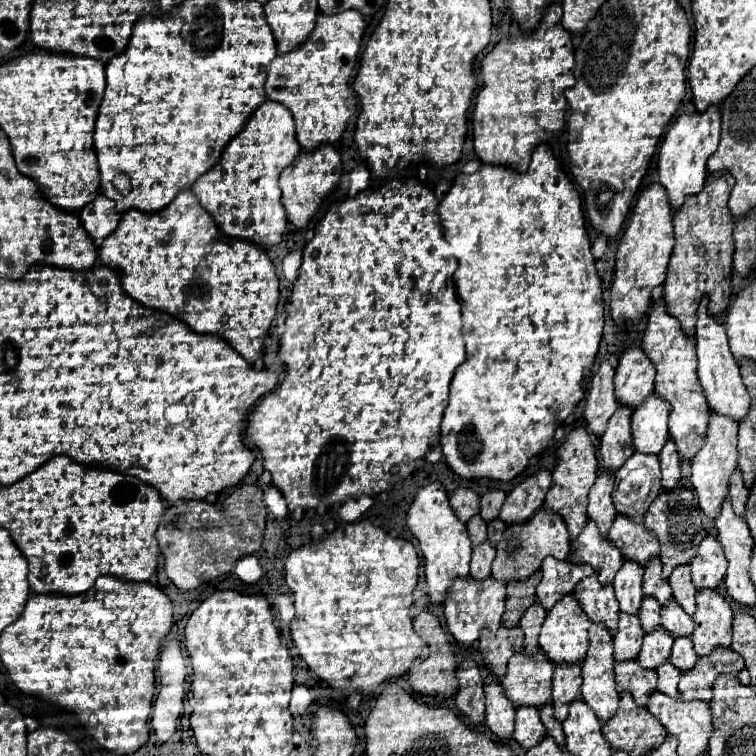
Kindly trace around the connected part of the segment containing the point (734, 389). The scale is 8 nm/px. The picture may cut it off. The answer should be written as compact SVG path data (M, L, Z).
M702 299L698 307L698 323L696 323L696 351L698 351L698 381L702 385L704 397L708 401L708 409L716 415L726 415L736 423L742 423L750 409L750 395L742 383L738 361L728 349L726 329L724 325L708 313L708 299Z

